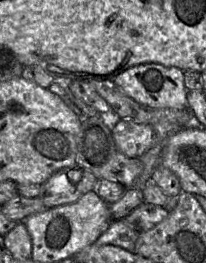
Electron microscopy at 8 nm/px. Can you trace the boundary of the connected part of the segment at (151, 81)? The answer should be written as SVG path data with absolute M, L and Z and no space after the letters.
M158 63L133 66L113 78L120 90L143 107L186 109L184 71Z

